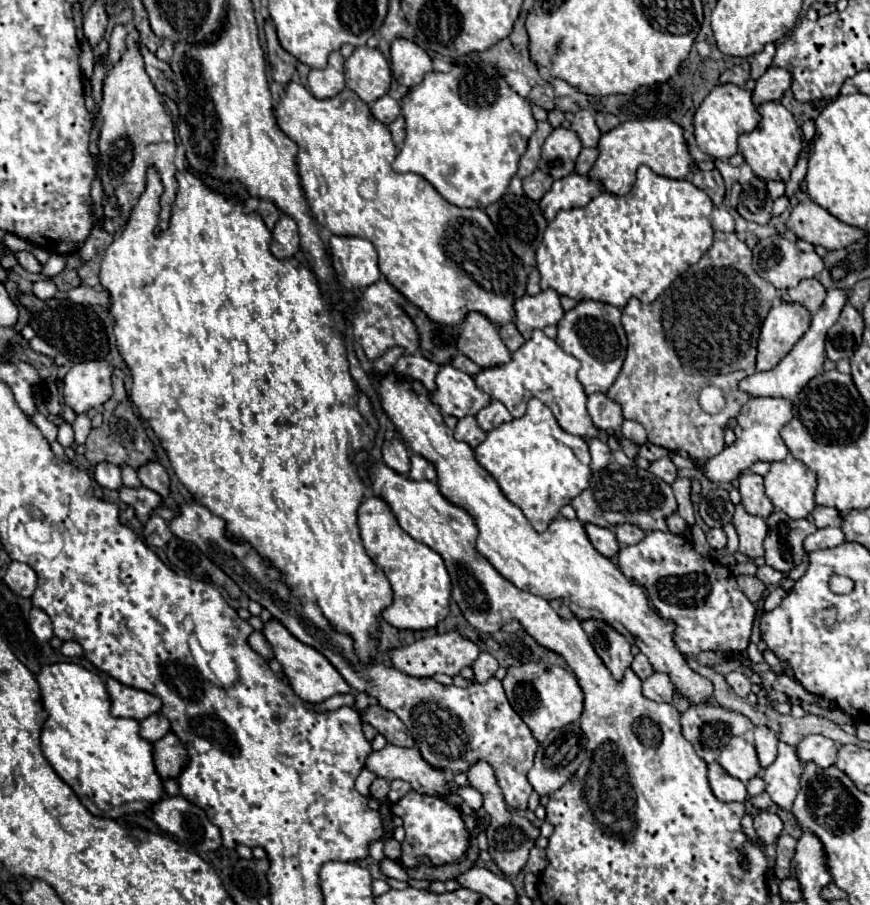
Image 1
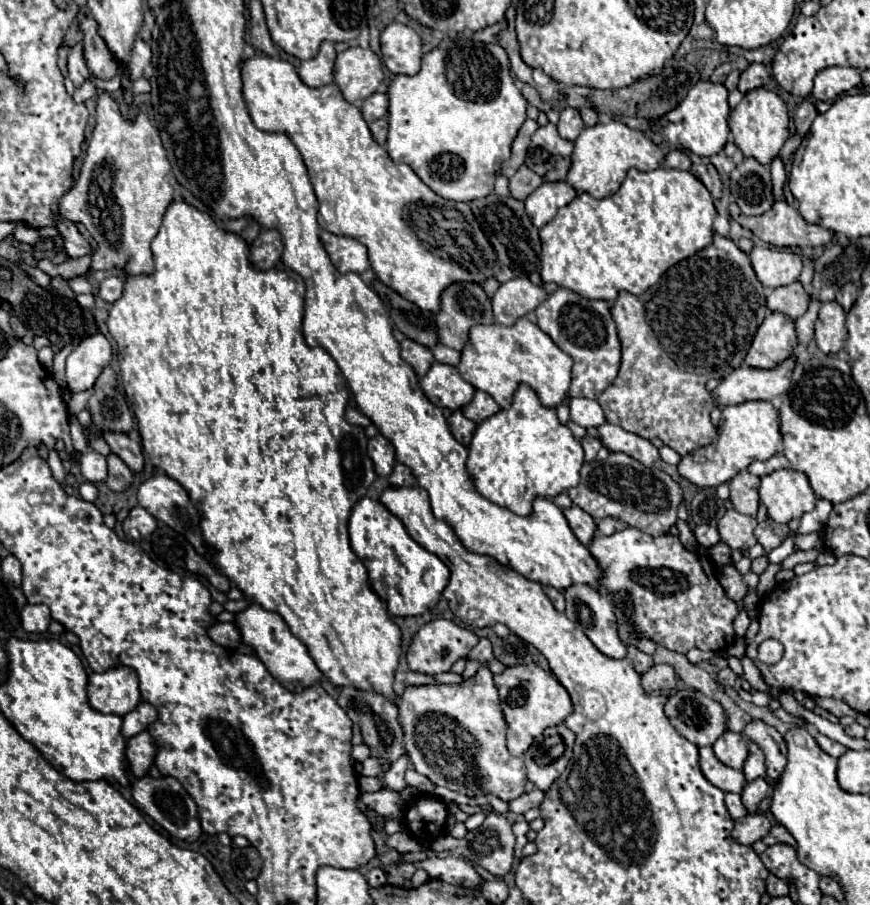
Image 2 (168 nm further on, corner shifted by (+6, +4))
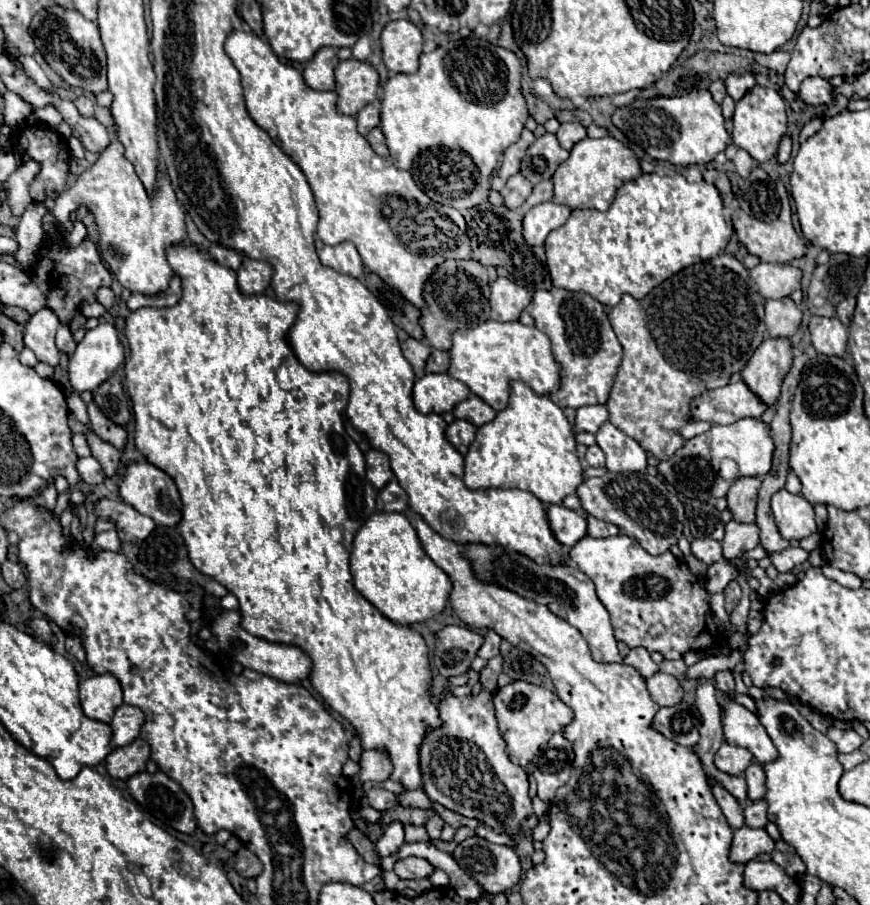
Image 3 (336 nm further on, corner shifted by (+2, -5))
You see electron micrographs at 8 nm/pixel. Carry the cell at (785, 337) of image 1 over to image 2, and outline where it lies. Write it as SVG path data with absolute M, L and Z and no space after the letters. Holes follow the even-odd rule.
M770 312L758 326L744 362L752 368L774 368L792 354L796 344L798 334L794 320L786 318L786 314Z

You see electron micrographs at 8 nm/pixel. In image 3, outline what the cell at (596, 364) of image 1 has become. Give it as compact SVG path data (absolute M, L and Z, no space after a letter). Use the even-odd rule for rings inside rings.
M552 287L548 291L534 291L526 313L534 319L536 329L550 337L552 353L560 367L560 387L548 397L562 409L606 403L622 361L622 345L616 339L602 303L586 293Z

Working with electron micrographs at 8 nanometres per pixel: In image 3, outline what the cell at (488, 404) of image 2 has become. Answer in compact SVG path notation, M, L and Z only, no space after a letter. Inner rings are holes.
M470 395L462 403L454 405L452 413L456 415L456 419L470 421L476 427L480 427L480 425L484 425L484 423L488 423L488 421L492 421L496 417L496 411L476 395Z

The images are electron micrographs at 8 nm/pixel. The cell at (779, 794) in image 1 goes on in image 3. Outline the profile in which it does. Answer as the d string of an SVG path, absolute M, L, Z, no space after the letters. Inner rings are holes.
M724 693L722 727L724 739L730 745L746 747L758 763L774 761L778 757L778 751L774 743L770 743L770 737L766 735L764 727L758 723L758 717L744 705L736 703L728 693Z

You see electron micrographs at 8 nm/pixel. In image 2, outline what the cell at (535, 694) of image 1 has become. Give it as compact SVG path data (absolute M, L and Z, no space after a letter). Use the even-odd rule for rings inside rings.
M534 662L506 668L494 676L494 684L500 692L500 704L508 722L508 750L514 756L524 756L542 730L562 724L566 716L572 714L572 700L568 690L556 680L554 674L542 670Z

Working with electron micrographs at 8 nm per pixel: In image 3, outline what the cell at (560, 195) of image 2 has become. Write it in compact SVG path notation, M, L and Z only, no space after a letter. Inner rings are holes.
M552 201L532 207L522 221L522 235L530 245L544 245L550 231L562 227L570 215L570 209Z

